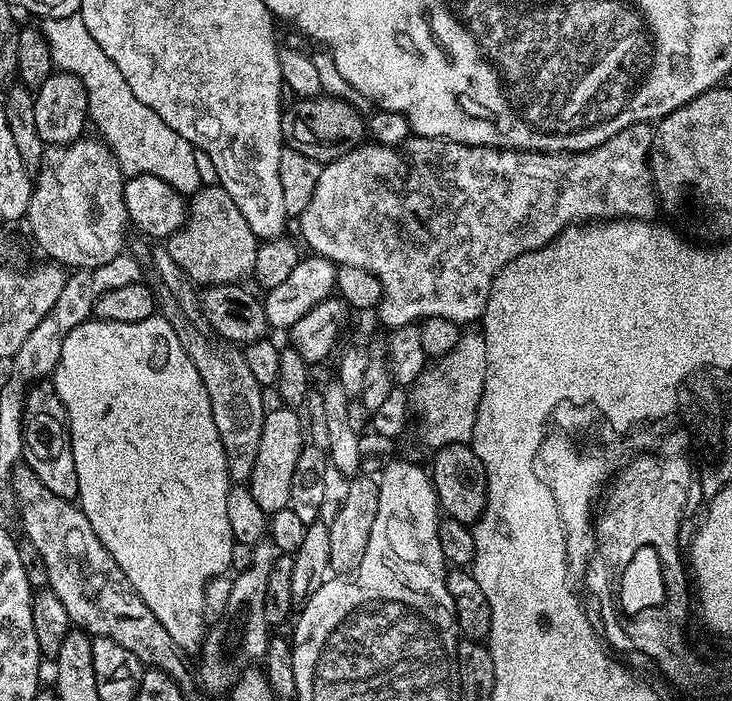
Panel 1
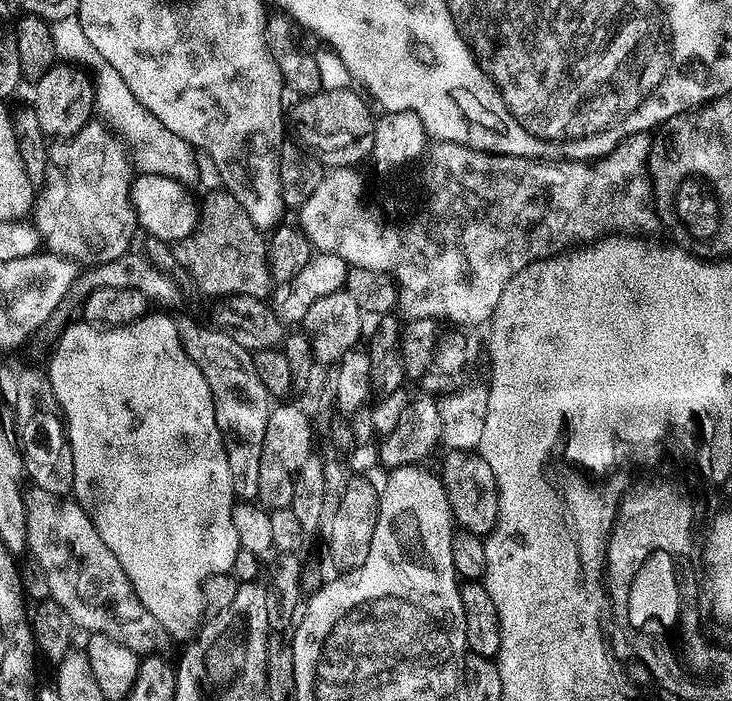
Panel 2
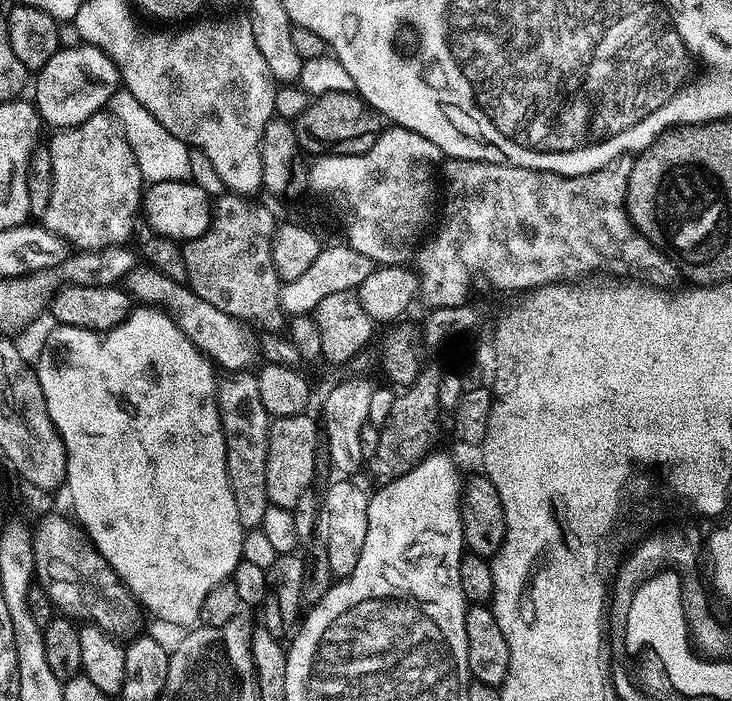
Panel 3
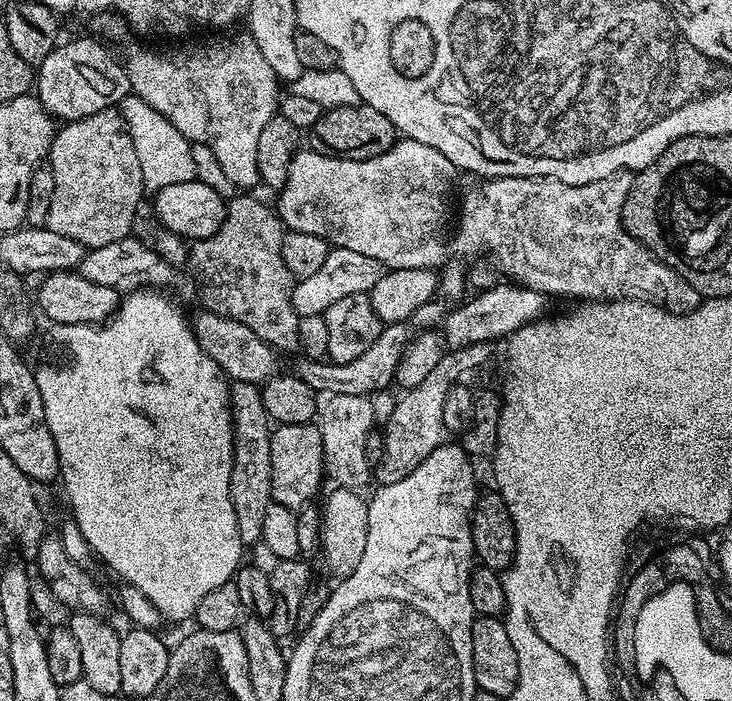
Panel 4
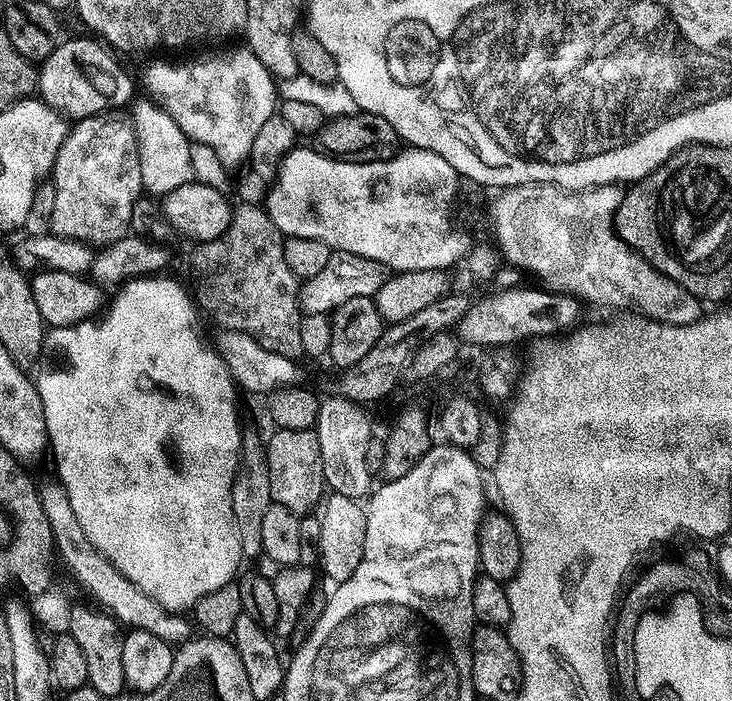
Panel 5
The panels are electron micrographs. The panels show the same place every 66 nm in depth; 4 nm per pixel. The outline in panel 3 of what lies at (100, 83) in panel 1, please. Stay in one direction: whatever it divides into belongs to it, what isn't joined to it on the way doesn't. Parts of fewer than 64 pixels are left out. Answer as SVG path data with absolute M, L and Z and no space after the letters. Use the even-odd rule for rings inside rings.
M117 90L110 97L110 112L120 125L126 142L130 142L130 150L134 150L138 170L145 181L157 184L163 180L188 180L190 177L194 184L201 186L202 190L209 194L209 197L215 198L224 194L224 183L205 152L200 148L189 149L187 144L170 134L170 130L166 130L166 126L162 126L162 122L158 122L158 118L154 118L154 114L150 114L150 110L146 110L146 106L142 106L142 102L134 98L134 94L126 90Z

